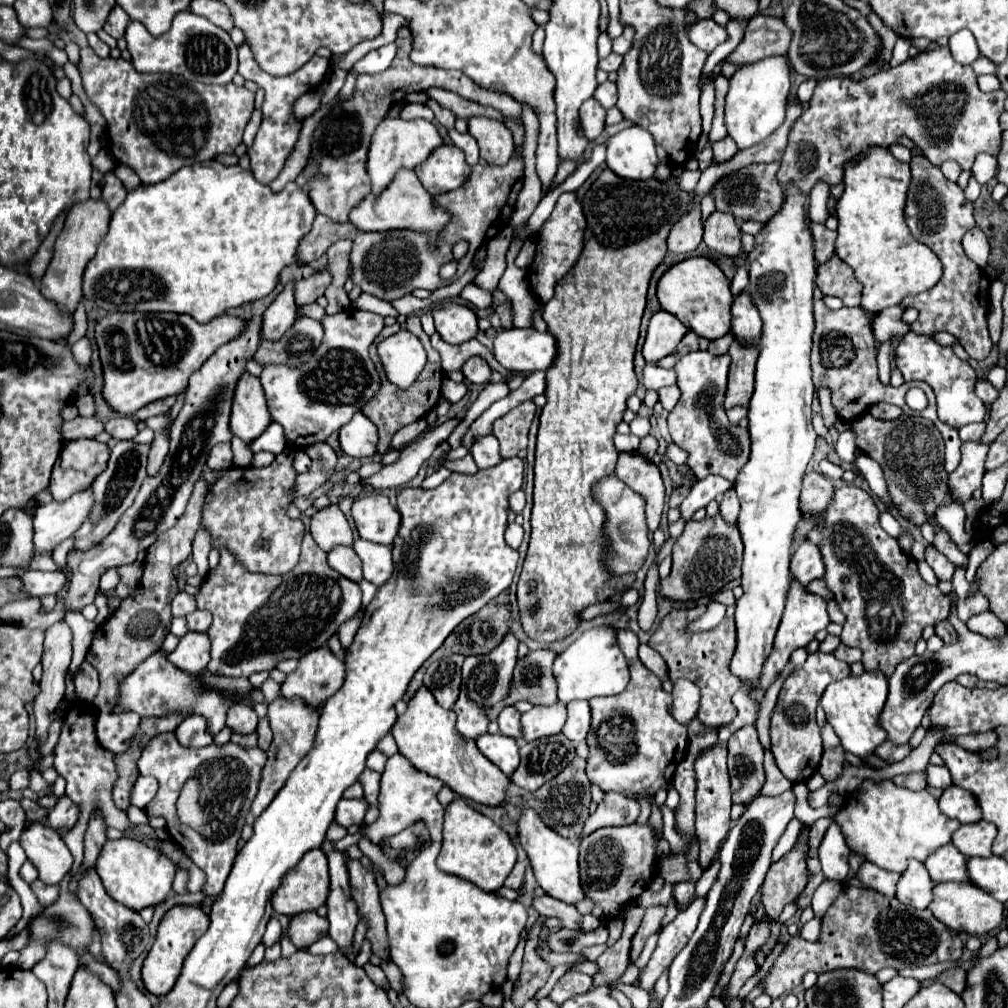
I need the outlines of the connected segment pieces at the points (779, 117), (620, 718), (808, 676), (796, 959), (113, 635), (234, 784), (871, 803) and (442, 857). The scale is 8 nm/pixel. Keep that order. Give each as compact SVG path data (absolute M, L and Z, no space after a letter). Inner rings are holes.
M784 56L764 58L756 64L746 64L730 78L730 90L726 94L724 124L728 136L736 142L738 150L752 148L766 140L782 122L786 114L786 100L790 90L790 70Z
M618 630L618 646L630 666L630 682L622 694L592 698L592 724L586 736L590 756L586 774L604 792L618 792L630 800L642 796L648 804L660 788L670 790L676 766L686 756L686 726L668 714L672 694L664 692L662 682L638 658L638 636L632 630Z
M816 652L816 654L808 654L806 662L802 666L794 668L792 674L788 676L788 680L784 682L776 708L772 712L770 736L772 736L772 754L776 758L776 764L790 782L794 782L794 784L804 782L816 772L822 752L824 752L820 730L816 724L818 700L828 684L842 680L850 674L852 672L846 662L836 660L832 654Z
M846 886L822 918L820 938L816 942L790 938L788 948L776 960L766 980L766 994L778 998L802 984L806 972L824 974L826 970L866 970L876 974L882 968L908 968L938 962L960 960L964 944L960 936L938 922L930 910L910 908L896 898L884 896L872 888Z
M194 488L186 512L180 516L176 526L162 534L162 538L158 538L158 542L154 542L146 550L144 576L140 580L140 586L130 598L122 600L120 608L110 616L110 620L98 628L98 632L102 634L94 634L92 646L86 654L86 662L90 662L100 674L100 692L94 700L94 708L98 712L96 734L100 744L106 746L110 752L124 752L128 748L130 736L138 728L138 714L114 714L114 706L118 706L118 678L126 678L126 674L130 674L130 670L136 670L136 666L144 662L150 654L154 654L154 650L160 650L162 640L170 632L170 602L178 592L174 568L192 554L192 540L200 526L200 506L204 500L204 492L206 488Z
M174 732L158 734L158 738L152 738L148 746L142 750L142 758L138 758L138 772L142 776L154 776L159 784L156 796L145 807L146 814L164 816L168 822L170 836L186 850L188 858L206 874L206 884L202 888L204 896L216 898L224 888L224 882L236 858L236 844L240 840L248 808L258 792L264 764L266 764L266 752L258 746L242 748L234 742L226 742L226 746L210 744L204 748L186 748L176 740ZM214 776L216 776L216 806L214 806L214 816L210 814L208 836L204 836L202 832L180 822L176 814L176 801L188 778L200 778L202 782L206 782L208 778Z
M892 780L862 782L854 794L848 794L846 804L834 816L834 822L838 822L850 850L862 854L868 862L898 874L908 866L908 858L924 862L932 850L948 844L952 832L960 828L958 820L946 818L940 812L938 800L928 790L906 790L894 786Z
M456 798L452 800L452 804L448 804L444 814L444 842L438 854L438 868L442 872L474 882L486 892L494 892L504 884L514 864L516 864L516 850L510 842L510 836L504 830L500 830L484 814L476 812L462 798Z

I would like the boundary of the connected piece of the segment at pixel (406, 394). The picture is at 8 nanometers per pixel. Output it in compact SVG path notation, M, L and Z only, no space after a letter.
M410 314L408 320L406 320L406 328L408 328L408 332L412 332L412 334L416 334L416 336L420 338L420 342L424 344L424 348L426 348L426 352L428 352L428 364L426 364L426 368L422 370L422 374L418 376L418 380L416 380L408 390L398 390L398 386L394 386L392 382L388 382L386 372L377 354L377 345L383 339L398 332L398 323L384 327L373 344L369 347L370 358L376 366L380 378L382 378L382 390L362 408L362 412L364 412L364 416L368 416L368 418L376 424L376 428L378 428L378 434L380 434L378 452L380 452L380 454L386 454L386 452L390 450L390 440L392 440L392 436L394 436L402 426L420 420L420 418L422 418L424 414L428 414L428 412L438 404L438 400L440 400L440 384L442 384L442 378L444 378L444 376L442 376L442 368L440 368L440 356L438 356L438 352L430 346L430 338L424 334L418 316Z

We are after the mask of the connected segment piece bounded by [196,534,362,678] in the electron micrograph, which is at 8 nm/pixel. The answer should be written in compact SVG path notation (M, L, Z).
M310 534L302 540L302 556L290 574L252 574L242 568L228 550L222 550L218 568L206 576L202 588L196 594L198 610L210 610L214 622L208 630L208 638L212 642L212 660L208 664L210 674L220 676L244 676L248 678L254 672L272 670L280 660L286 658L302 658L310 650L322 648L332 634L338 632L340 624L348 622L360 612L362 592L358 584L342 578L336 570L332 570L326 562L326 552L314 544Z

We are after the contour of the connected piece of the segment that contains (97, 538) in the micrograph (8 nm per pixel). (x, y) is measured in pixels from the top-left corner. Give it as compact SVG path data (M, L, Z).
M124 440L124 442L118 442L112 448L112 454L110 454L110 460L108 460L108 468L94 480L94 498L96 498L94 512L86 520L86 524L82 524L82 528L74 534L74 538L76 538L74 548L88 550L88 548L96 546L98 542L102 542L102 538L106 538L114 530L118 518L134 502L142 482L146 480L146 462L148 462L150 446L152 444L136 444L132 440Z

